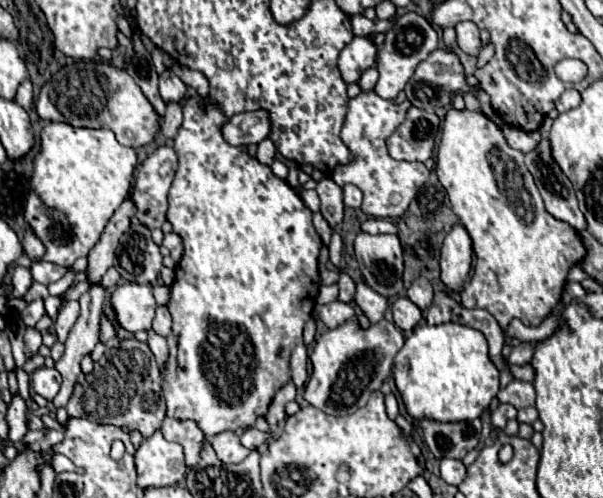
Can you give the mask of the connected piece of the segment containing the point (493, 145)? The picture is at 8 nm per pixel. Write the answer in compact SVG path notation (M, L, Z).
M450 107L442 123L442 139L436 155L436 175L448 193L454 213L472 237L472 247L476 255L474 275L460 295L460 303L466 309L486 309L490 311L502 327L508 327L512 319L520 319L524 325L536 327L550 315L558 297L564 289L568 269L576 265L586 249L578 233L564 221L552 217L542 203L542 197L534 185L530 171L524 165L524 155L512 149L502 129L490 121L486 115L470 109Z

